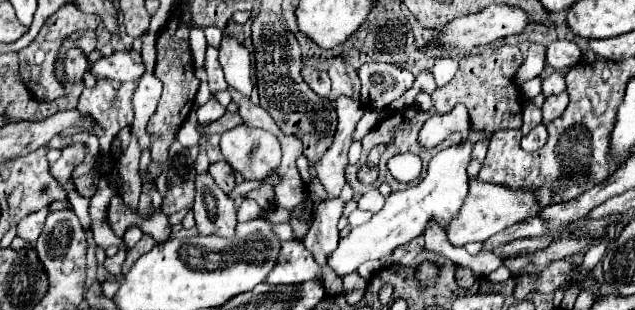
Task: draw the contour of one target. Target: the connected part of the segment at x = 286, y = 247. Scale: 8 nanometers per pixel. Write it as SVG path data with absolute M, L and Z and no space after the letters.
M283 242L281 256L267 276L267 284L303 284L317 280L321 282L321 270L313 260L311 252L301 242Z

